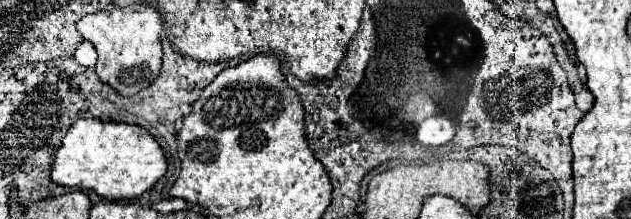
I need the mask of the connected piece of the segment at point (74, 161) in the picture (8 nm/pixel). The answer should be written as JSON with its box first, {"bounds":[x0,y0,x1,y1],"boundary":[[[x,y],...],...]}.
{"bounds":[50,119,166,201],"boundary":[[[80,119],[76,121],[60,149],[56,151],[56,161],[52,165],[50,177],[54,183],[64,187],[74,187],[80,191],[94,191],[100,197],[122,201],[134,199],[148,191],[166,173],[166,157],[156,139],[140,125],[120,123],[120,121],[100,121],[100,119]]]}

